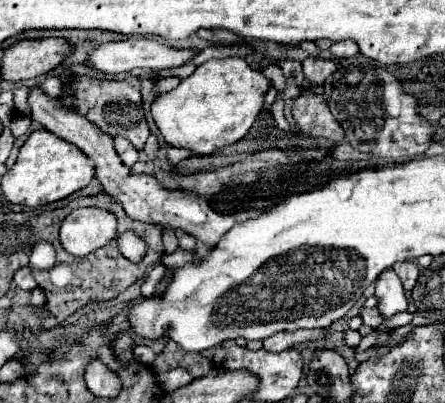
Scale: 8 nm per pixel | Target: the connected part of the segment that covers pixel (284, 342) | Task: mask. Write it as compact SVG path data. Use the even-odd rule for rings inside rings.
M312 329L312 331L282 331L282 333L276 333L268 339L264 339L264 347L268 351L282 351L282 349L288 349L290 345L298 345L298 343L304 343L304 341L316 341L322 337L322 329Z

